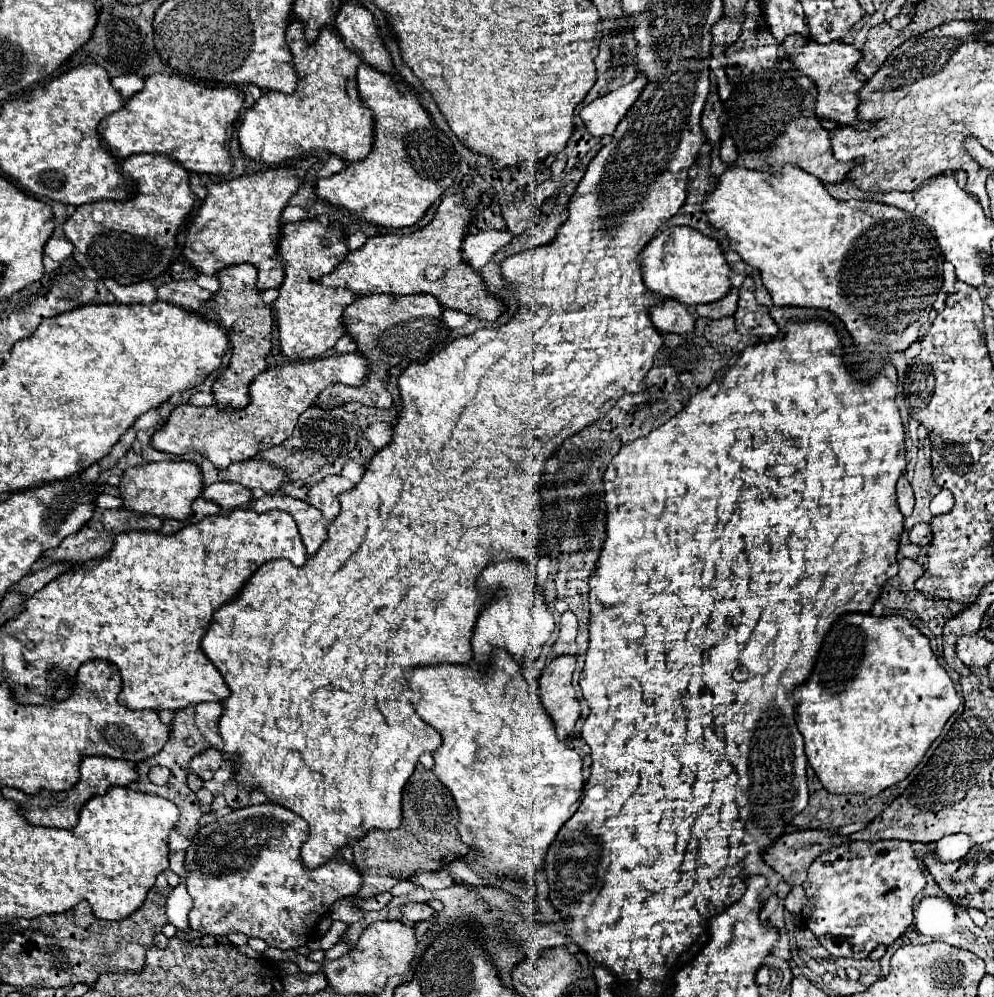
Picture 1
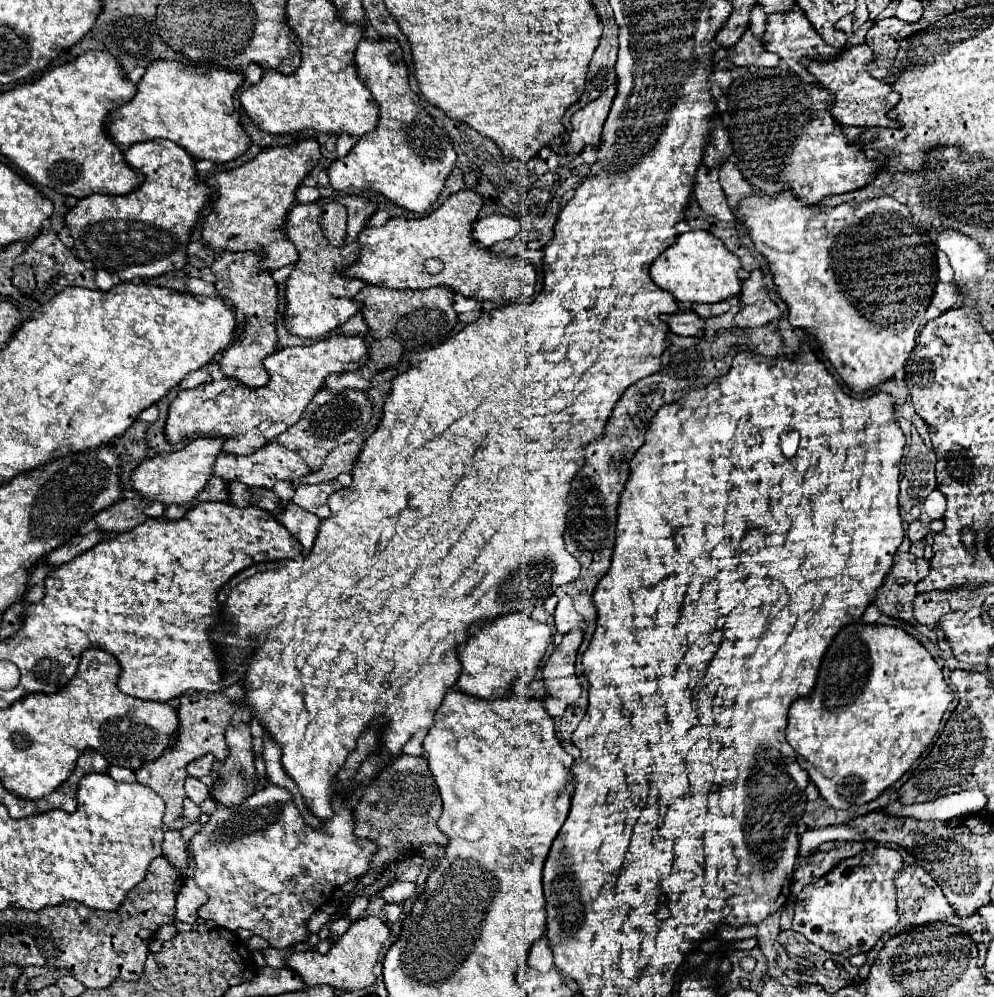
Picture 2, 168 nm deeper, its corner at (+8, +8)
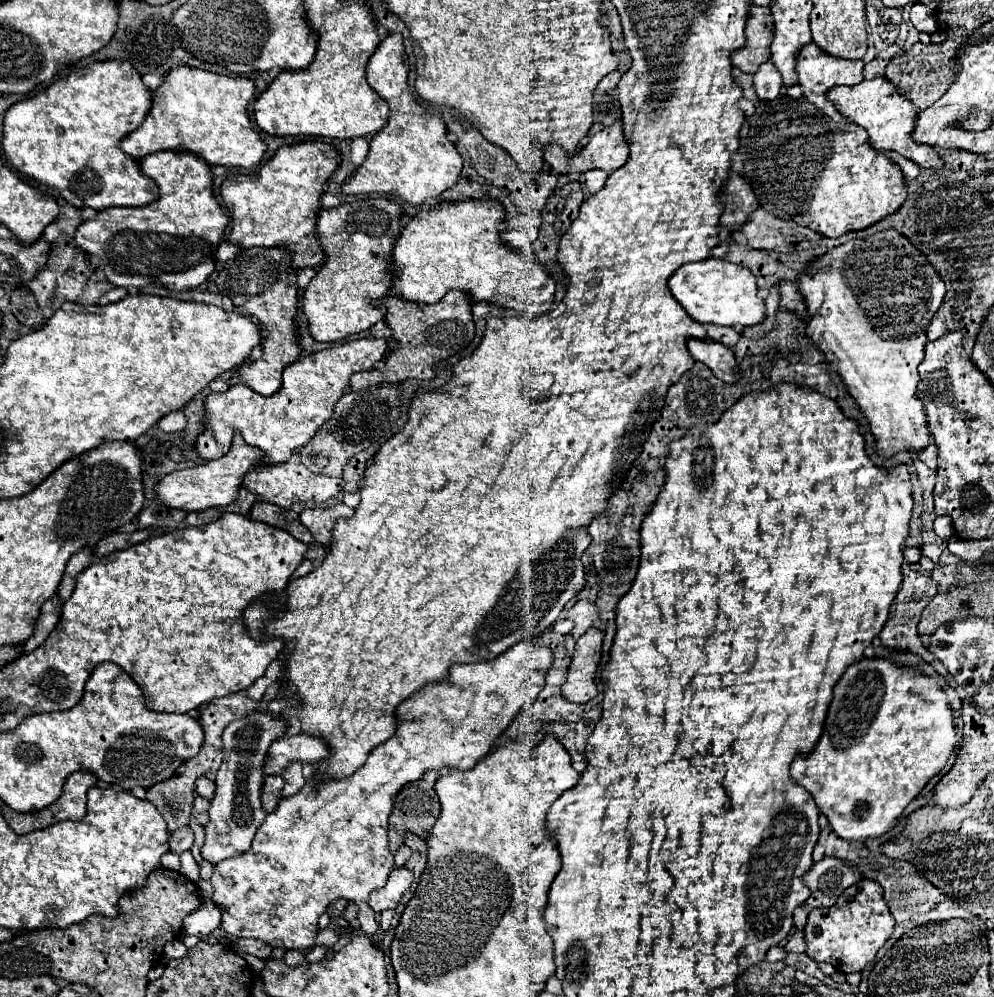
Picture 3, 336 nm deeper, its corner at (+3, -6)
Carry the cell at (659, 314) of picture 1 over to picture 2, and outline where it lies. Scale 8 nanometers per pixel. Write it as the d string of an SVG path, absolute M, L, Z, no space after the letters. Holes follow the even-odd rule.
M677 311L671 317L663 317L669 323L671 333L683 335L683 337L703 337L705 333L705 321L695 311Z

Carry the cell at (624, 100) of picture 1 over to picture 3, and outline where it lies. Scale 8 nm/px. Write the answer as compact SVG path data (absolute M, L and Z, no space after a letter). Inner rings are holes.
M620 119L598 131L590 143L574 155L564 153L558 145L548 145L544 149L544 161L556 173L580 173L588 169L604 169L610 173L622 167L628 161L628 143L622 135Z

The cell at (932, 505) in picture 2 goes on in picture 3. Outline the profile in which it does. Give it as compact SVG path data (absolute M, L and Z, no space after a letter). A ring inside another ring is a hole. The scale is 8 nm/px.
M942 515L942 517L936 517L934 521L934 531L938 537L942 539L950 539L954 535L954 529L952 529L952 519L948 515Z

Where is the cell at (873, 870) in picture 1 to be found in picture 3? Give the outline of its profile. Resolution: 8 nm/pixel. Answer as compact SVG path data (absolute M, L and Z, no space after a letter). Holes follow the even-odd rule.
M860 879L842 891L834 907L814 909L808 913L808 923L804 927L806 955L818 963L834 965L840 973L856 973L874 961L878 949L890 939L892 931L894 919L884 903L880 883Z

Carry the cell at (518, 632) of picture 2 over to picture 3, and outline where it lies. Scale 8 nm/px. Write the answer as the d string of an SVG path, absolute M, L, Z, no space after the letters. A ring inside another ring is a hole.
M520 641L492 661L454 664L444 683L430 683L426 689L420 689L418 695L412 695L398 705L394 735L376 745L370 751L368 761L352 777L330 779L322 785L316 785L316 777L308 779L294 797L282 799L276 811L266 815L248 851L212 865L214 873L210 885L214 887L212 901L222 909L220 929L236 937L258 939L274 949L312 949L318 935L318 917L326 913L326 907L332 901L350 899L356 901L359 909L360 929L374 935L378 923L369 907L369 896L374 889L386 885L394 865L394 857L388 851L386 823L396 793L404 783L420 779L430 767L470 769L476 765L492 749L514 715L538 699L552 661L554 653L550 647L542 647L536 641Z

